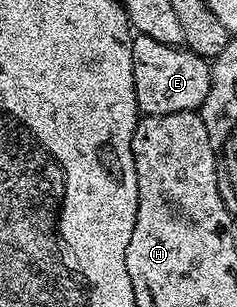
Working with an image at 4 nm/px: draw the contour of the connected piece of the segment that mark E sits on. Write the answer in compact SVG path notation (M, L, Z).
M136 34L131 40L131 48L133 49L133 89L137 93L137 105L139 106L139 110L144 116L168 115L169 113L181 113L182 111L198 112L200 108L202 108L205 97L211 88L211 63L208 62L208 60L203 59L199 55L194 55L194 53L189 50L180 49L179 47L170 47L161 41L153 41L153 37L149 37L148 35Z

